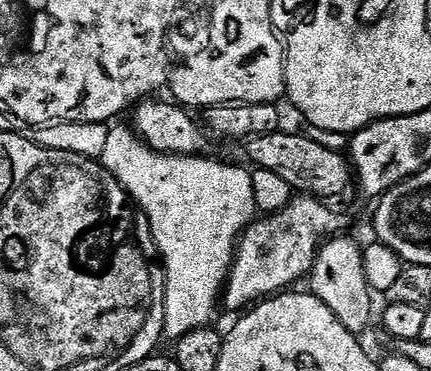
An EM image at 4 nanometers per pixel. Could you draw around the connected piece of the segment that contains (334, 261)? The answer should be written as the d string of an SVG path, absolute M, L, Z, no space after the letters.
M338 234L320 245L311 273L311 281L313 280L311 292L325 303L327 310L331 310L335 318L339 318L339 322L346 330L361 334L373 316L375 296L367 282L367 274L363 270L362 245L360 243L357 245L351 237L345 235Z

